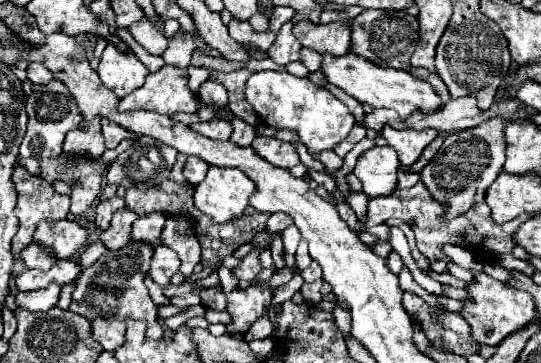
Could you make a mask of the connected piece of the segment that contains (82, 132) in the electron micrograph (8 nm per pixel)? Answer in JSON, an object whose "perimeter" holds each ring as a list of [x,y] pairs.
{"perimeter":[[[94,117],[92,121],[82,121],[76,129],[68,131],[64,141],[64,153],[102,155],[104,149],[106,147],[100,131],[100,117]]]}

